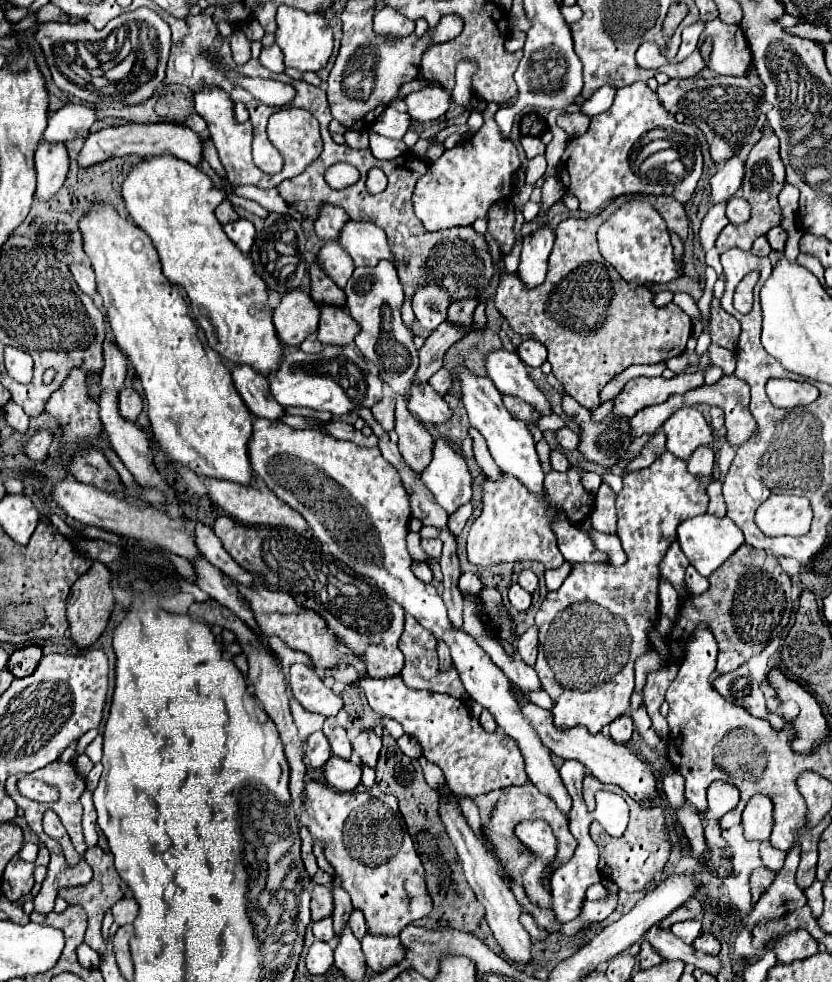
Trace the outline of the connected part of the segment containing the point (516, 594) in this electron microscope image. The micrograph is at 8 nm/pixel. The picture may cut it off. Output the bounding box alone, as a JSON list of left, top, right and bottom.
[510,583,532,611]

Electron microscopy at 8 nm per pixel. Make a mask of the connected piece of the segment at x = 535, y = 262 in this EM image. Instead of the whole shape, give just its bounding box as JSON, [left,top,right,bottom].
[516,227,554,289]

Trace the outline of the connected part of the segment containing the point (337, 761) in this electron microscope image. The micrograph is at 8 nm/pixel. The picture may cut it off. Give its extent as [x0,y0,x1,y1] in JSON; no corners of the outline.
[324,755,360,791]

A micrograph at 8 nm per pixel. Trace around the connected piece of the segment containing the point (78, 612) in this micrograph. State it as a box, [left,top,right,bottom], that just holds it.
[66,561,114,649]

